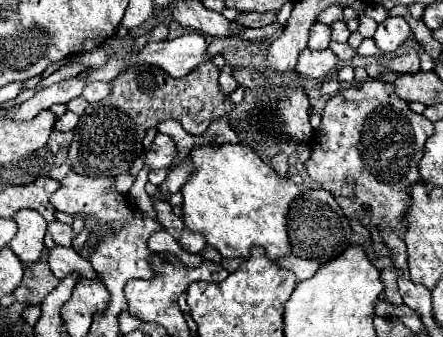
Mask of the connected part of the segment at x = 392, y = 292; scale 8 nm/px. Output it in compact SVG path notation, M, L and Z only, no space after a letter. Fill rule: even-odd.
M387 267L381 271L381 281L385 285L385 295L387 295L387 301L391 305L401 305L403 299L399 295L399 289L397 289L397 269L395 267Z

